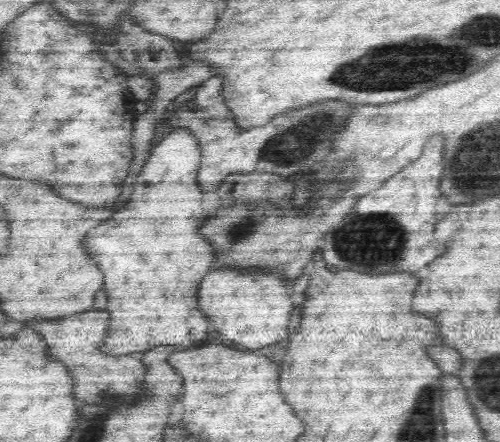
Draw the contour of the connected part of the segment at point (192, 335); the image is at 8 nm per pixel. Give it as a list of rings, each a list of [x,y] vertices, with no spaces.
[[[173,131],[159,142],[159,144],[152,149],[151,156],[147,160],[147,164],[143,166],[143,170],[139,172],[135,184],[133,184],[133,192],[131,192],[131,198],[127,204],[123,204],[117,212],[113,212],[113,216],[109,220],[105,220],[103,224],[97,224],[95,228],[91,228],[85,236],[83,236],[83,246],[85,246],[85,252],[89,256],[91,262],[95,262],[95,266],[103,272],[103,290],[105,290],[105,296],[107,296],[107,312],[109,312],[109,326],[107,326],[107,334],[97,342],[97,349],[101,353],[107,356],[123,356],[123,355],[139,355],[143,351],[151,350],[152,348],[161,346],[170,346],[174,350],[181,348],[181,350],[187,350],[187,348],[193,348],[195,342],[201,342],[203,338],[207,338],[207,320],[205,316],[199,314],[199,308],[197,308],[197,300],[195,300],[195,292],[199,288],[199,282],[201,278],[211,270],[211,262],[213,262],[213,256],[211,256],[211,248],[209,244],[205,244],[205,240],[201,240],[201,236],[197,236],[195,232],[195,224],[201,216],[205,216],[203,208],[199,206],[203,194],[201,190],[197,188],[195,184],[195,172],[197,172],[197,166],[199,166],[199,149],[197,149],[197,143],[193,141],[193,137],[187,133],[187,131]]]

